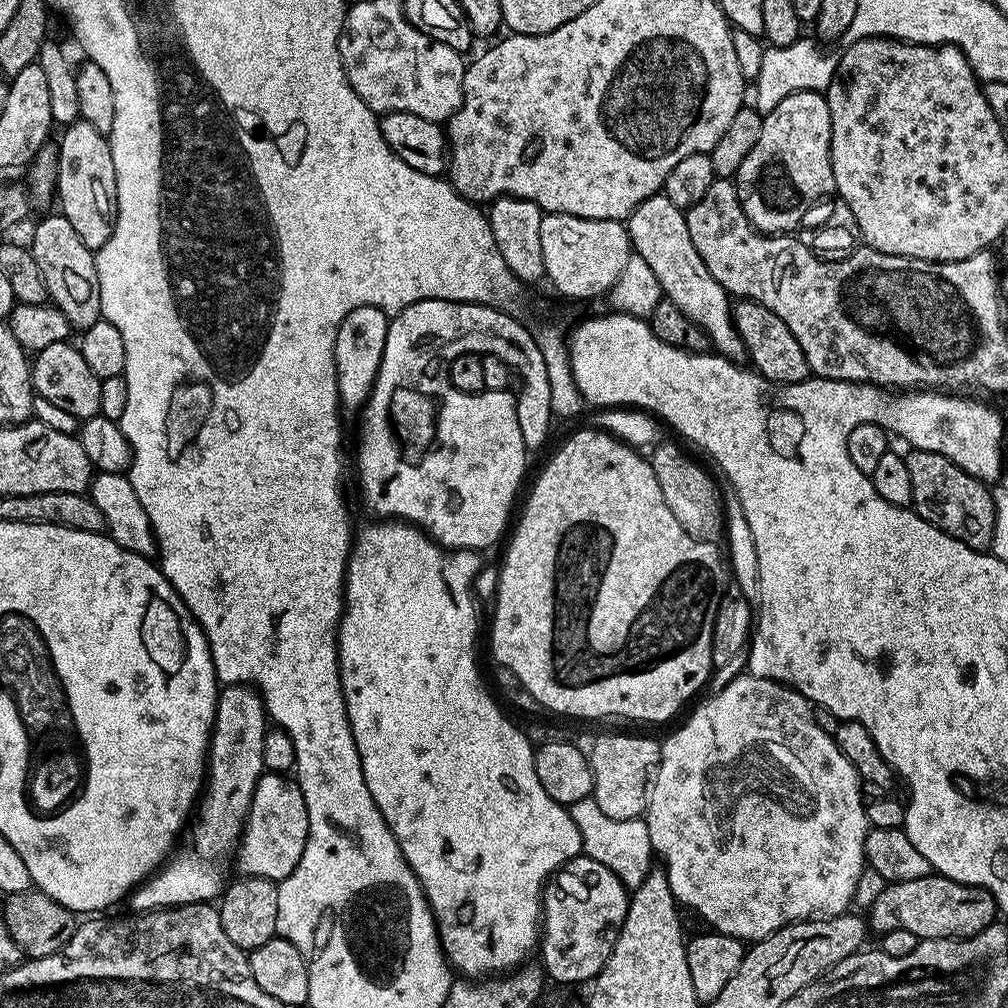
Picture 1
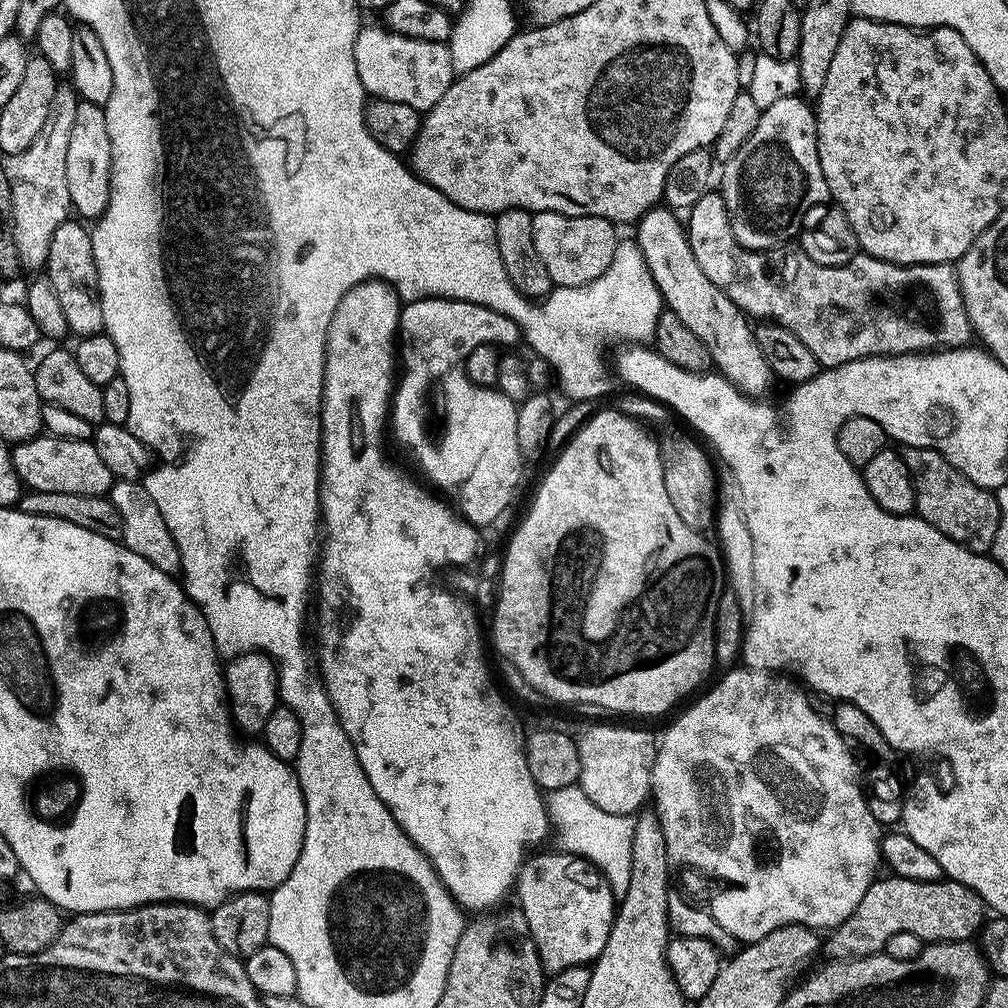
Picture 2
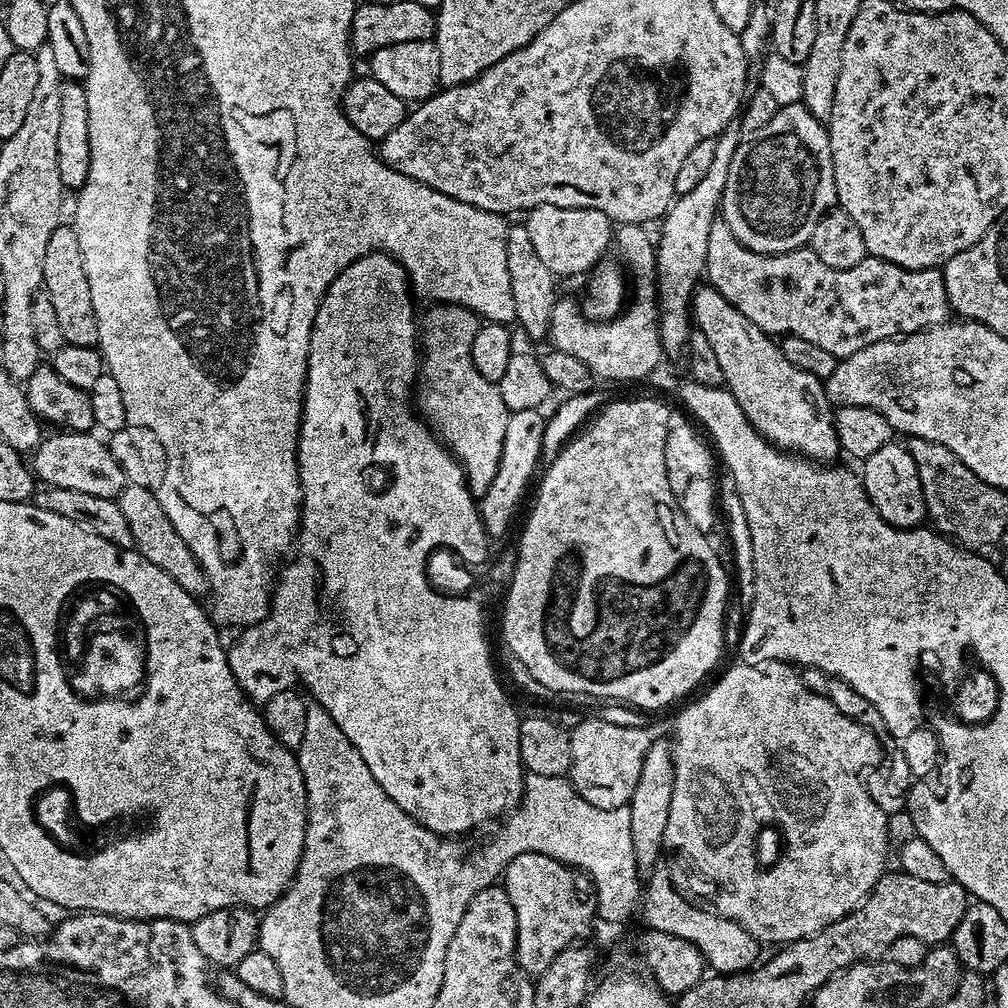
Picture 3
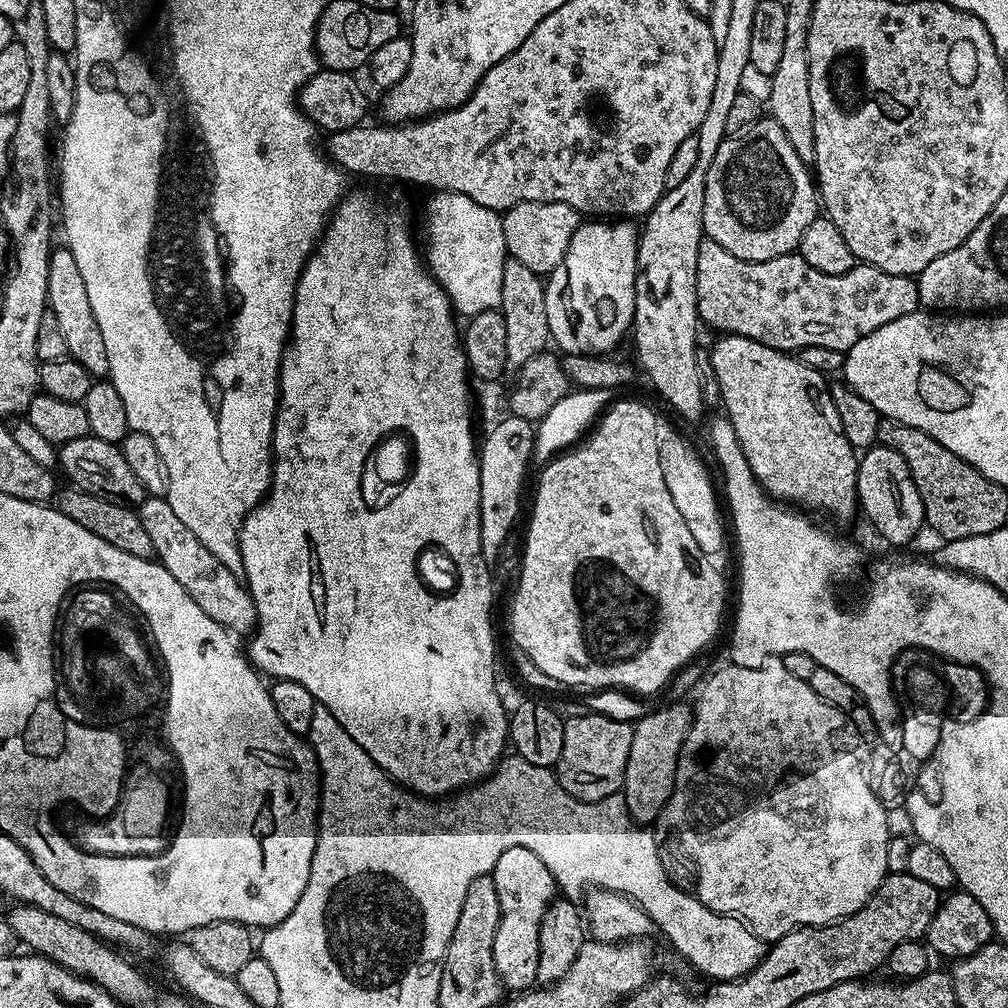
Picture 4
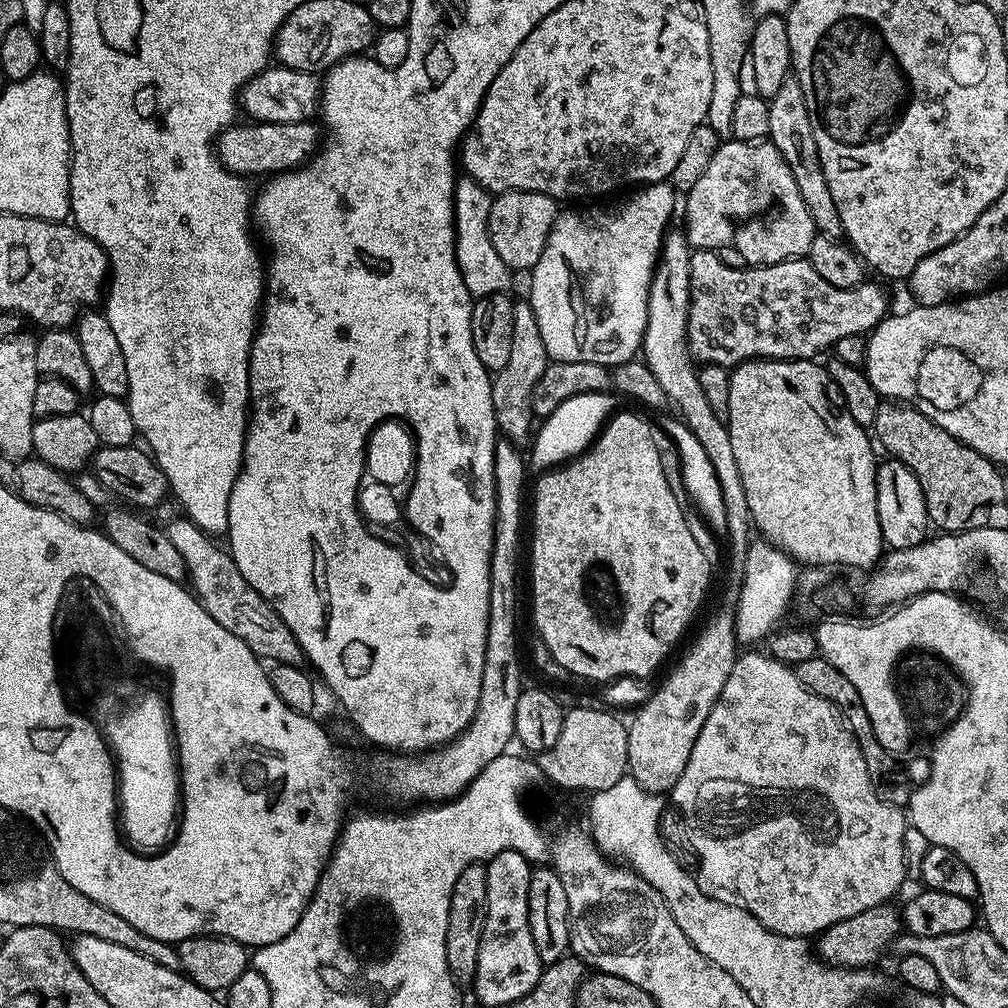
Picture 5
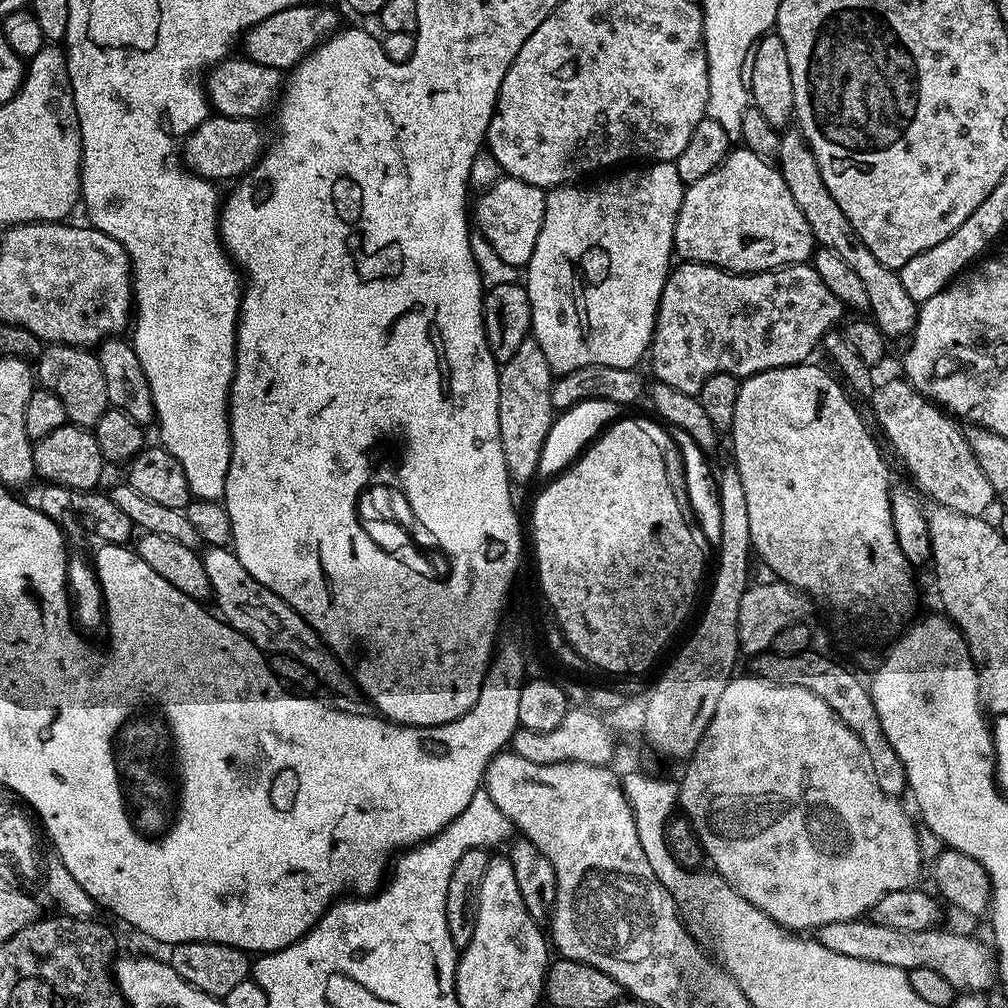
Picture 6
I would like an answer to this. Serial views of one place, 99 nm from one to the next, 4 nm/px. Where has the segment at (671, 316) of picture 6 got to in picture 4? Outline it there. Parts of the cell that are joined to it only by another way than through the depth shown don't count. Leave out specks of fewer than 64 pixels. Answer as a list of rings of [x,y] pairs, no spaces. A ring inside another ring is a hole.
[[[707,238],[698,246],[699,319],[717,328],[717,333],[745,336],[785,354],[796,354],[810,346],[830,346],[830,350],[847,353],[858,338],[866,338],[878,326],[886,326],[886,322],[920,307],[913,277],[886,274],[869,264],[857,263],[846,274],[822,274],[799,254],[754,262],[730,254]]]

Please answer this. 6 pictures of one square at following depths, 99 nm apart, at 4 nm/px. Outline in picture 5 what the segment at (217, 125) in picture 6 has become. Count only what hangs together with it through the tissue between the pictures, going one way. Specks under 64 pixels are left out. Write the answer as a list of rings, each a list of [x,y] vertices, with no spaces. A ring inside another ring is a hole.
[[[303,120],[297,124],[261,124],[259,122],[248,122],[245,128],[240,128],[241,126],[233,127],[219,137],[218,159],[225,168],[230,169],[231,172],[235,172],[241,178],[258,176],[262,172],[270,172],[268,174],[287,172],[295,169],[297,166],[303,165],[309,158],[317,155],[318,149],[322,144],[322,141],[320,141],[321,129],[319,127],[316,129],[314,125],[315,123]]]

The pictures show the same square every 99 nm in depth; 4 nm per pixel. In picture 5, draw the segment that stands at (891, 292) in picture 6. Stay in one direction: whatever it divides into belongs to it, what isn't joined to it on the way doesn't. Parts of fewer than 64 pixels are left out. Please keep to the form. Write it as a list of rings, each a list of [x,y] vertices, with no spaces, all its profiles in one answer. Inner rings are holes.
[[[789,76],[779,86],[778,92],[768,100],[770,110],[770,142],[786,158],[794,180],[798,182],[798,192],[810,210],[810,218],[814,222],[817,233],[825,236],[839,237],[842,232],[842,218],[838,218],[838,206],[834,206],[834,198],[830,194],[830,186],[826,186],[826,174],[822,170],[822,162],[818,154],[818,142],[814,142],[814,126],[810,122],[810,110],[806,110],[806,98],[802,86],[795,77]]]

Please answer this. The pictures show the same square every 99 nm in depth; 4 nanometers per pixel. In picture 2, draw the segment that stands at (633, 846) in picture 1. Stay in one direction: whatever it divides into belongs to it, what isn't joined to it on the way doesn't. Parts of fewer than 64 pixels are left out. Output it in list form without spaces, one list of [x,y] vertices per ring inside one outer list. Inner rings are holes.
[[[578,786],[549,792],[546,803],[551,825],[554,827],[554,840],[567,855],[575,856],[589,865],[604,871],[606,879],[612,883],[616,896],[622,898],[630,886],[632,873],[632,843],[634,842],[636,820],[632,816],[610,814],[594,802]]]

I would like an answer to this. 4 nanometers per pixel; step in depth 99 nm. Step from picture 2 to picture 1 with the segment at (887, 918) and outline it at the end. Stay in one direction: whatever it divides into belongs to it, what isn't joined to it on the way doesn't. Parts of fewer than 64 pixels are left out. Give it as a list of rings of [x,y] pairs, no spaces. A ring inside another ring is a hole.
[[[939,874],[914,878],[910,882],[888,882],[872,900],[866,920],[876,934],[890,930],[910,930],[920,940],[950,940],[974,936],[997,923],[998,909],[994,899],[984,888],[959,884]]]

